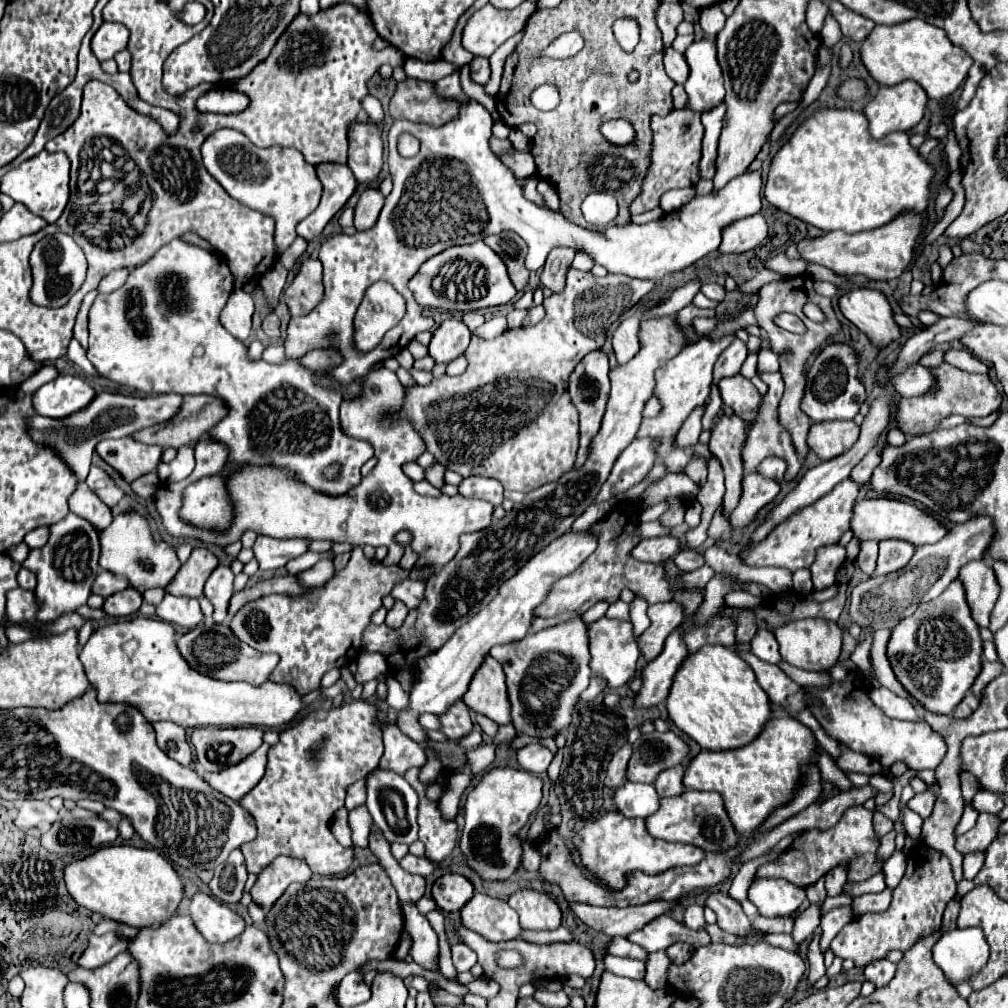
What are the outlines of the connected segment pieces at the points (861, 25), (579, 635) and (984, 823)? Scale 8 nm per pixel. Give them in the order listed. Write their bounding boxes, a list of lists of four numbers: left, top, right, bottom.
[[829,1,875,43],[491,615,591,739],[957,813,1001,855]]

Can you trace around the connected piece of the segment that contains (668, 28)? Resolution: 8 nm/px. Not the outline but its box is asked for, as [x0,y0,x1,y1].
[657,1,683,47]

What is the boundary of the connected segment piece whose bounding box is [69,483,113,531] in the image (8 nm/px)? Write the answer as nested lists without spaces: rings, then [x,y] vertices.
[[[79,483],[79,489],[69,497],[69,509],[71,513],[91,521],[99,531],[103,531],[107,525],[111,525],[111,511],[95,497],[95,493],[85,485]]]

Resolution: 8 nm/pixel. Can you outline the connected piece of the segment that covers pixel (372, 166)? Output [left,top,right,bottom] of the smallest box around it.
[349,123,383,185]

